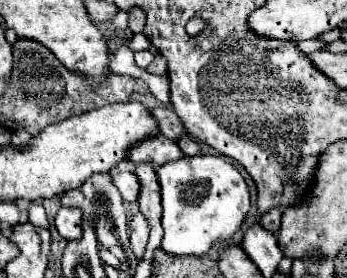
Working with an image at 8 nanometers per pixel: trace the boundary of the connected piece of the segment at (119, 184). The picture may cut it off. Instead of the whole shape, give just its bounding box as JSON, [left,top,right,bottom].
[114,171,140,203]

